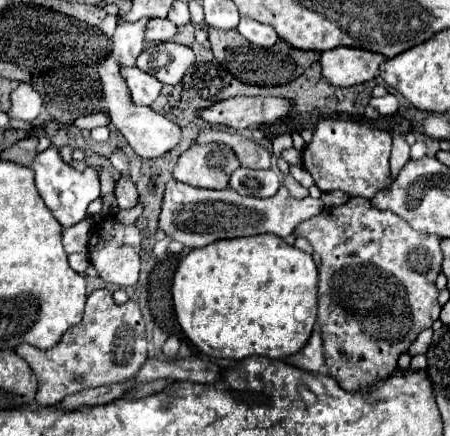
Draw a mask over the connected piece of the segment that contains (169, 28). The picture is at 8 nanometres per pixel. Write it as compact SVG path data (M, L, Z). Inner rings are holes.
M153 18L145 26L145 40L147 42L167 42L173 40L177 34L177 26L169 18Z

